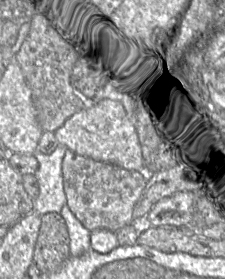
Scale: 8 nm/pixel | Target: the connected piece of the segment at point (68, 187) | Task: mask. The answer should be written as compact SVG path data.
M67 150L62 162L67 205L89 231L108 229L117 232L122 227L135 223L133 209L148 182L149 173L127 170Z

